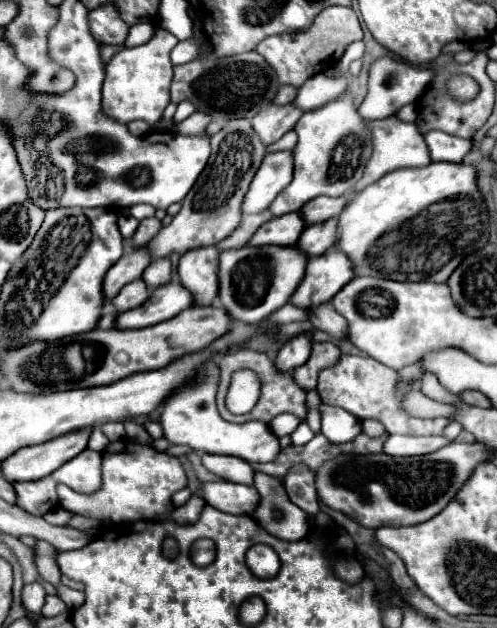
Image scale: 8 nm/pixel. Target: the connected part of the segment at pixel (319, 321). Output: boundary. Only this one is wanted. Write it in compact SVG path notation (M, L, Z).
M331 302L321 304L317 308L311 308L311 324L317 330L323 330L327 334L331 334L333 338L345 338L345 320L341 314L335 312L335 308L331 306Z

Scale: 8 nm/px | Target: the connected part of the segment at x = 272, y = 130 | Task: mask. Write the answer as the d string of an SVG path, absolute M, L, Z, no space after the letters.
M269 104L265 110L261 110L257 116L251 118L251 126L261 138L261 142L269 146L277 142L285 132L289 132L297 124L301 114L303 110L295 108L293 104L287 104L287 106Z

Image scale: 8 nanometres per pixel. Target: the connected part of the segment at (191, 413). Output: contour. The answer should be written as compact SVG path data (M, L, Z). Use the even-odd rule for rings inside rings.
M211 362L205 366L205 376L197 382L199 386L197 384L185 386L163 404L161 426L165 430L165 438L171 444L185 444L195 452L227 454L247 462L271 462L281 450L279 438L271 432L271 428L265 422L243 422L243 424L225 422L215 406L217 382L219 382L219 368L215 362Z

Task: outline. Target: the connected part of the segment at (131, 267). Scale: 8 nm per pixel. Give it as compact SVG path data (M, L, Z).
M133 250L129 254L125 254L115 266L111 266L109 272L105 274L105 280L103 280L105 302L111 302L125 284L141 278L143 270L149 264L151 264L151 260L145 250Z

